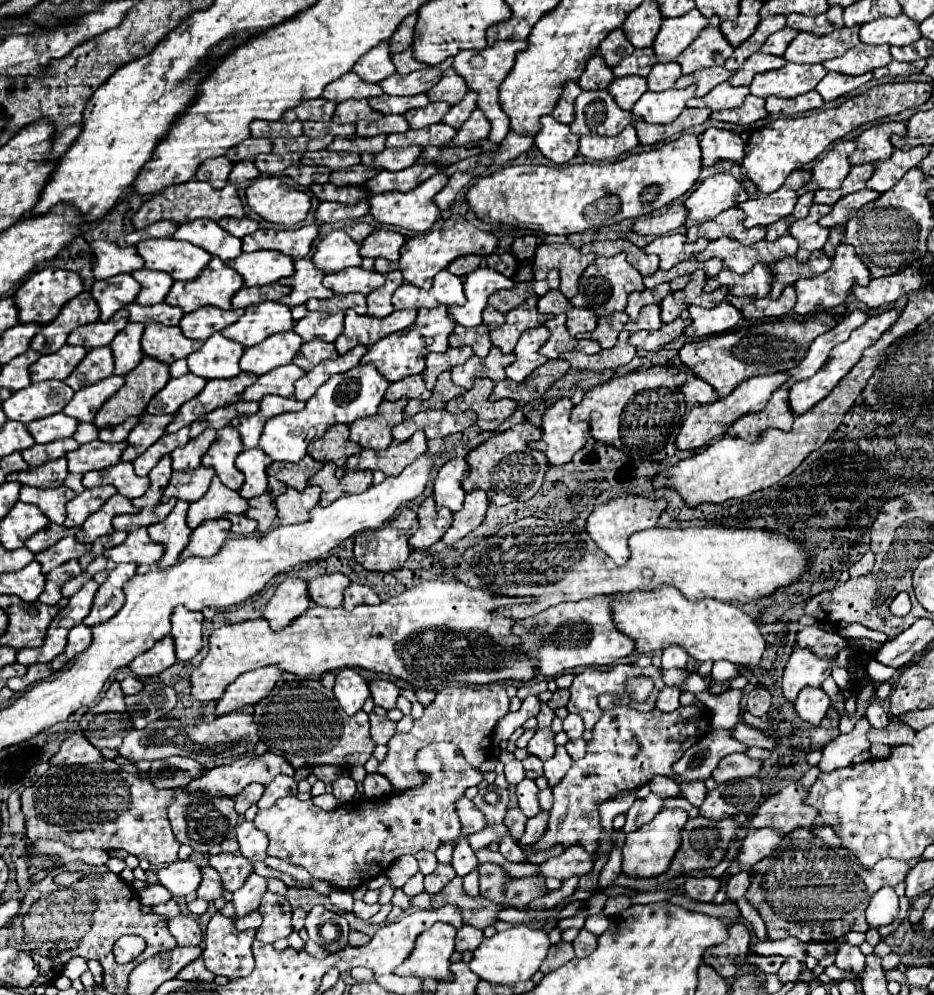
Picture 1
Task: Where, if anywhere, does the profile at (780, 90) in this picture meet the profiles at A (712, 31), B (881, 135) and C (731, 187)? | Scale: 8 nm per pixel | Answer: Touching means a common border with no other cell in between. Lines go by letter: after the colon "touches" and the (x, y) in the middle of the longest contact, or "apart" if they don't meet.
A: apart
B: apart
C: apart

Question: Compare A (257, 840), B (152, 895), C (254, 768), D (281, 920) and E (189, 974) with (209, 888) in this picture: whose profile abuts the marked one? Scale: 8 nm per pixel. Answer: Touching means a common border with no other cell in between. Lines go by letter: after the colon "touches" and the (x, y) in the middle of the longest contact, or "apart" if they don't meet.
A: apart
B: apart
C: apart
D: apart
E: apart

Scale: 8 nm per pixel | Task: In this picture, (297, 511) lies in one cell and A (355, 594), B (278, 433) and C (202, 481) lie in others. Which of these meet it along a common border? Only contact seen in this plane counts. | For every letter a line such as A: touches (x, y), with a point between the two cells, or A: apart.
A: apart
B: apart
C: apart

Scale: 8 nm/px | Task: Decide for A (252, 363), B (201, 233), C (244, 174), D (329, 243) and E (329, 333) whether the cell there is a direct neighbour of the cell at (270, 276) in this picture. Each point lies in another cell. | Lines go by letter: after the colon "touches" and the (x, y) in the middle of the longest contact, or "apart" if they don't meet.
A: apart
B: touches (234, 258)
C: apart
D: apart
E: apart

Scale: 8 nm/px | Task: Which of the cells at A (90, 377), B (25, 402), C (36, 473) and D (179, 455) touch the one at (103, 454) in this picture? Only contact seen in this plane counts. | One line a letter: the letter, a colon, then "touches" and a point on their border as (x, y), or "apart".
A: apart
B: apart
C: touches (67, 465)
D: apart

